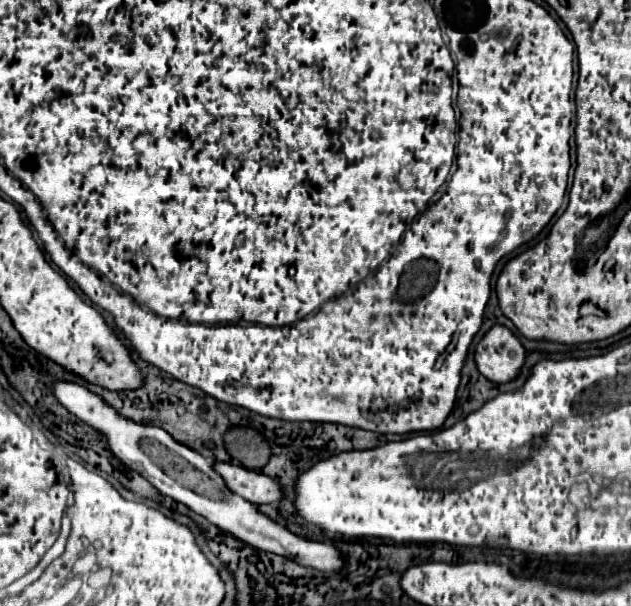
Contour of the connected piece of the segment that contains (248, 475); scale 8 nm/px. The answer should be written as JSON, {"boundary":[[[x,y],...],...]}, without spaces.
{"boundary":[[[215,464],[229,490],[237,492],[253,504],[279,504],[283,500],[283,488],[263,472],[247,470],[233,464]]]}

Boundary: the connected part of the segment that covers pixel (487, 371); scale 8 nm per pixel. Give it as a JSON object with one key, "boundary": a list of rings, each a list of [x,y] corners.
{"boundary":[[[497,324],[477,344],[475,362],[487,380],[507,384],[519,376],[525,364],[525,348],[511,330]]]}

